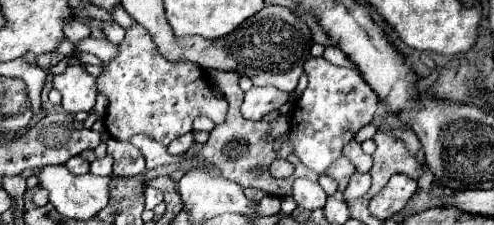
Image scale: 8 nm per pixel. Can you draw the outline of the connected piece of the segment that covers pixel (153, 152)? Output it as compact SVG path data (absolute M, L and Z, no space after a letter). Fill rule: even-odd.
M134 136L130 142L142 152L142 156L146 160L146 168L158 168L162 164L172 164L172 162L184 160L182 156L170 156L162 144L154 142L152 138L148 140L146 136Z

